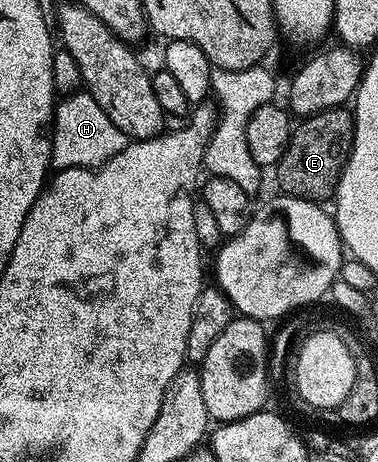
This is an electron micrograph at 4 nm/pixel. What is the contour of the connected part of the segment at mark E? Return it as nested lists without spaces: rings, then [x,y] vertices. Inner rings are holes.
[[[347,108],[327,109],[305,117],[293,128],[284,148],[280,161],[274,167],[274,173],[280,180],[285,194],[290,197],[301,197],[307,201],[323,202],[323,197],[331,198],[336,191],[336,180],[346,160],[346,150],[352,144],[352,123],[354,120]]]

